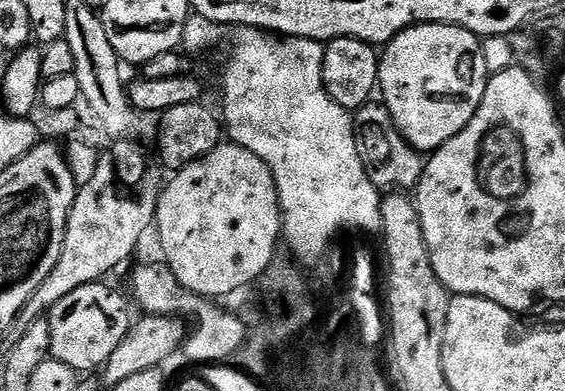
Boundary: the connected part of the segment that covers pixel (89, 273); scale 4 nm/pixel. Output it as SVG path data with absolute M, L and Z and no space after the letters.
M126 140L115 141L111 145L114 147L99 157L96 176L79 189L68 216L60 260L56 260L56 268L52 268L48 280L36 288L36 296L20 312L16 323L19 331L27 330L37 318L64 300L68 292L76 292L76 288L90 282L102 282L105 274L133 256L146 229L155 225L160 181L154 174L146 178L146 158L140 151L130 150L130 145Z

